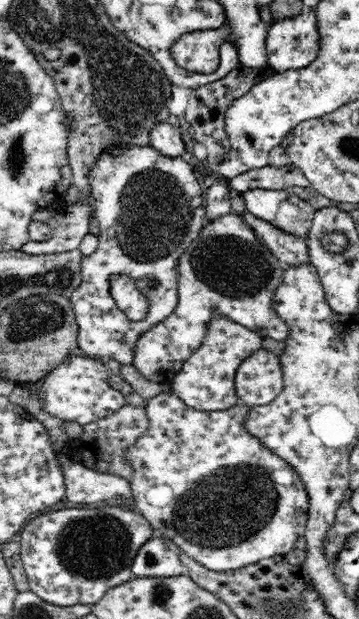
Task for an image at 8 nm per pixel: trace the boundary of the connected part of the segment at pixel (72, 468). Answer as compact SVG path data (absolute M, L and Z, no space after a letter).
M66 453L58 454L63 483L65 483L65 496L77 504L95 504L107 500L123 500L133 506L133 496L130 482L115 474L91 470L81 463L72 461Z

